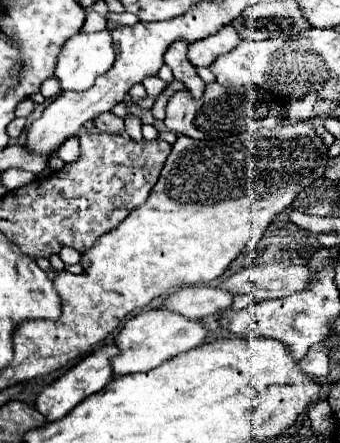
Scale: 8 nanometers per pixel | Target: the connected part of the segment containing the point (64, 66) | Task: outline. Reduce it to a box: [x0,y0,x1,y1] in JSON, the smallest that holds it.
[54,31,114,91]

